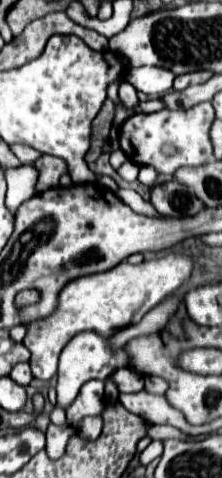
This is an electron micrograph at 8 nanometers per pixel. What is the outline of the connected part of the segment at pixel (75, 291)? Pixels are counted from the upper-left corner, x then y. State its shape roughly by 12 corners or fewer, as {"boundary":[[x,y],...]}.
{"boundary":[[188,257],[72,279],[26,323],[32,375],[56,375],[74,335],[138,323],[180,287]]}

